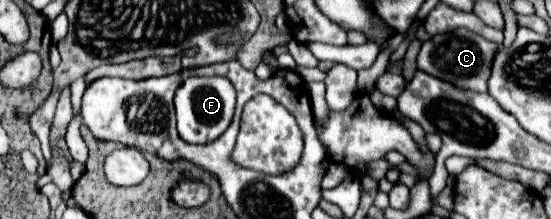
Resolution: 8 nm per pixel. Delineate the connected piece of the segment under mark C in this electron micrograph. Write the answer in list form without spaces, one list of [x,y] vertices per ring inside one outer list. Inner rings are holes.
[[[464,28],[448,34],[438,34],[422,44],[422,50],[418,54],[418,70],[466,90],[486,92],[486,80],[490,76],[490,64],[496,48],[498,46],[494,42],[488,42],[482,36]]]

